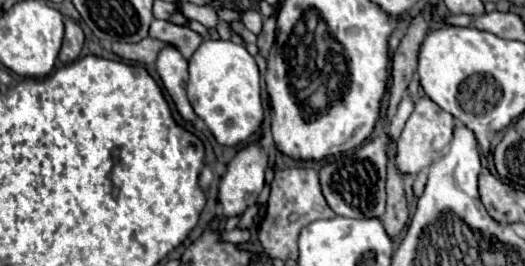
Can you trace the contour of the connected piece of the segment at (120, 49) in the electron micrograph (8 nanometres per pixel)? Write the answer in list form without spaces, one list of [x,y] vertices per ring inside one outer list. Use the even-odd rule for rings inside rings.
[[[144,38],[138,44],[114,44],[112,50],[122,60],[152,64],[152,62],[156,62],[156,56],[160,54],[160,50],[166,46],[170,46],[170,44],[156,40],[156,38]]]

